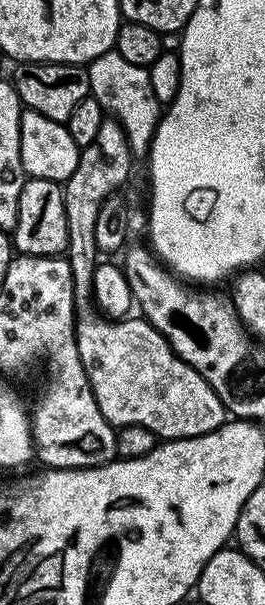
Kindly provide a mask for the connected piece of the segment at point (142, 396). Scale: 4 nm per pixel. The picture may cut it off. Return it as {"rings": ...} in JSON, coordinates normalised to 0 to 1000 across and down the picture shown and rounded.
{"rings":[[[404,193],[389,207],[374,207],[374,220],[358,220],[358,233],[306,245],[298,273],[283,273],[283,286],[245,298],[245,344],[253,345],[253,426],[268,438],[275,460],[275,506],[283,509],[283,539],[291,544],[291,575],[313,597],[313,610],[336,625],[343,643],[358,650],[358,663],[374,669],[374,683],[430,707],[536,706],[589,719],[596,727],[702,726],[751,722],[766,716],[796,716],[815,706],[853,698],[857,681],[811,643],[781,636],[781,630],[721,603],[706,603],[638,574],[638,565],[581,544],[543,526],[400,524],[374,517],[351,498],[351,460],[374,433],[374,417],[358,405],[358,359],[374,354],[374,339],[404,332],[419,321],[453,317],[457,307],[487,296],[487,274],[509,269],[506,258],[487,255],[487,235],[472,215],[423,193]]]}

